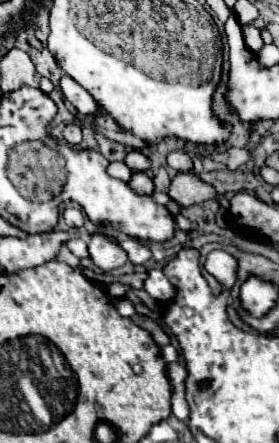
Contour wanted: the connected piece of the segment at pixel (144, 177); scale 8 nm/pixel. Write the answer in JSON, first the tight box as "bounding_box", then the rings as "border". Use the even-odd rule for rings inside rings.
{"bounding_box":[130,172,154,194],"border":[[[136,172],[130,178],[130,186],[134,188],[134,192],[138,194],[152,194],[154,192],[154,182],[146,172]]]}

